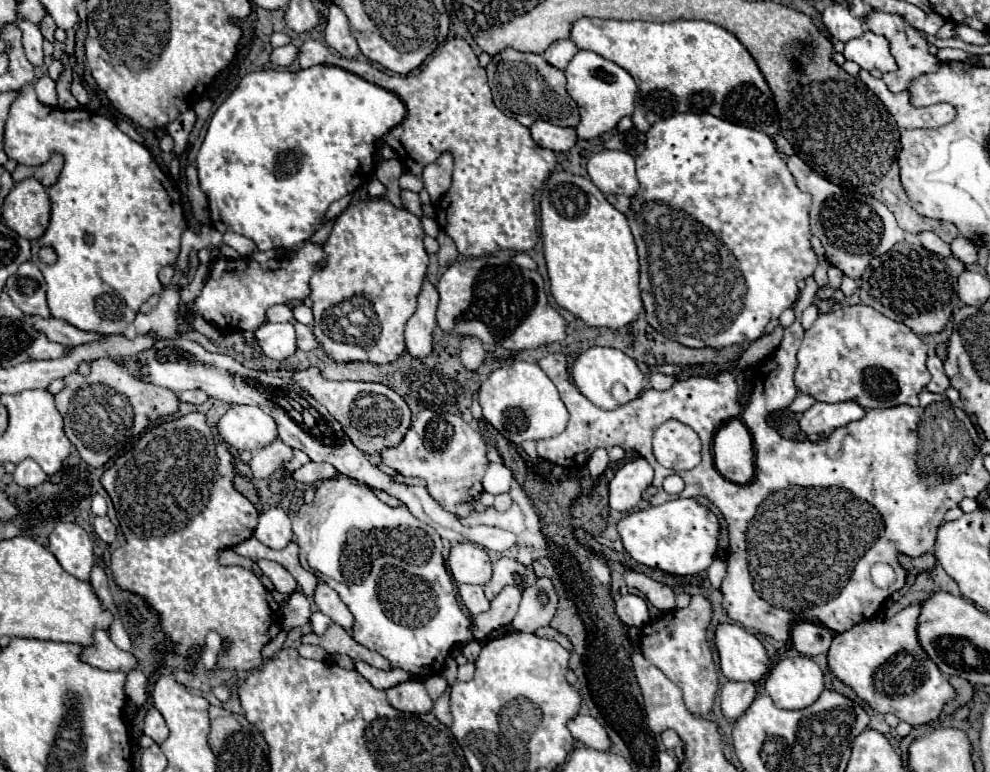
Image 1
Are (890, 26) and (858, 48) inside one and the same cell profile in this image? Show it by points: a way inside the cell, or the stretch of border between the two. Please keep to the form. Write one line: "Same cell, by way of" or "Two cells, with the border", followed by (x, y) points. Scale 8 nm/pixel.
Two cells, with the border (866, 29), (873, 31), (876, 35), (886, 36), (890, 40), (890, 51), (898, 64), (898, 71), (884, 74)

